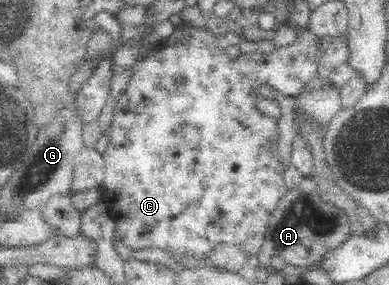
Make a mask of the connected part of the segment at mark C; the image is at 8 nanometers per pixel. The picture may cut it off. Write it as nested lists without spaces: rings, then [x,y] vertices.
[[[194,27],[192,44],[188,46],[188,50],[186,50],[186,46],[184,46],[184,50],[180,50],[180,44],[170,46],[168,41],[165,40],[160,49],[137,64],[133,78],[128,82],[127,88],[126,92],[122,91],[120,100],[114,100],[114,102],[118,102],[116,106],[122,106],[122,108],[116,108],[114,116],[110,116],[110,111],[108,111],[104,124],[104,128],[110,137],[108,146],[103,153],[105,180],[101,187],[104,193],[103,202],[115,223],[112,242],[118,240],[118,242],[122,242],[132,249],[160,248],[160,250],[169,252],[170,255],[187,262],[204,261],[206,257],[204,254],[208,254],[208,250],[219,243],[238,246],[248,256],[256,255],[260,250],[260,244],[264,239],[271,215],[281,197],[288,190],[284,180],[286,165],[279,161],[281,153],[277,150],[274,154],[267,154],[266,151],[261,150],[260,142],[268,140],[274,132],[278,131],[274,127],[276,120],[262,114],[254,107],[252,97],[250,97],[253,93],[250,80],[240,74],[240,71],[236,68],[236,60],[226,55],[223,43],[218,41],[207,28],[201,29],[200,27]]]

